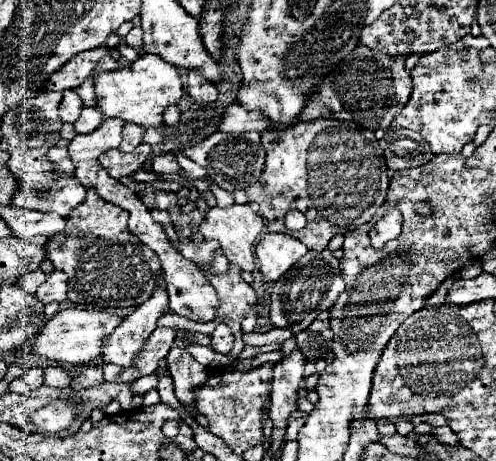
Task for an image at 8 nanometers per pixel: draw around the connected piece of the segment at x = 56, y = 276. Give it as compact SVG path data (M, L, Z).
M54 269L52 273L48 273L48 279L38 287L36 297L46 305L52 301L64 301L66 299L66 277L64 273L60 273L60 269Z

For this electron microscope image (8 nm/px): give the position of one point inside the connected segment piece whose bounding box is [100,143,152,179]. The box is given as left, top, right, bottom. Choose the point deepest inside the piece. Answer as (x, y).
(118, 164)

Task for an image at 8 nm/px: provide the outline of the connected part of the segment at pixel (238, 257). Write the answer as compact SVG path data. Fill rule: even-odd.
M230 205L230 207L212 207L208 209L206 217L200 223L200 233L204 235L204 239L214 239L220 243L220 247L224 249L224 255L228 257L230 263L238 265L244 271L254 271L254 241L260 235L264 227L264 219L260 215L256 215L250 205Z

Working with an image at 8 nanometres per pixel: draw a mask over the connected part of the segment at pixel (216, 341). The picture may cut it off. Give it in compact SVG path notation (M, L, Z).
M220 323L220 325L214 329L214 333L212 333L212 349L218 351L218 353L230 353L232 345L234 345L234 335L232 335L232 331L228 329L228 325Z

